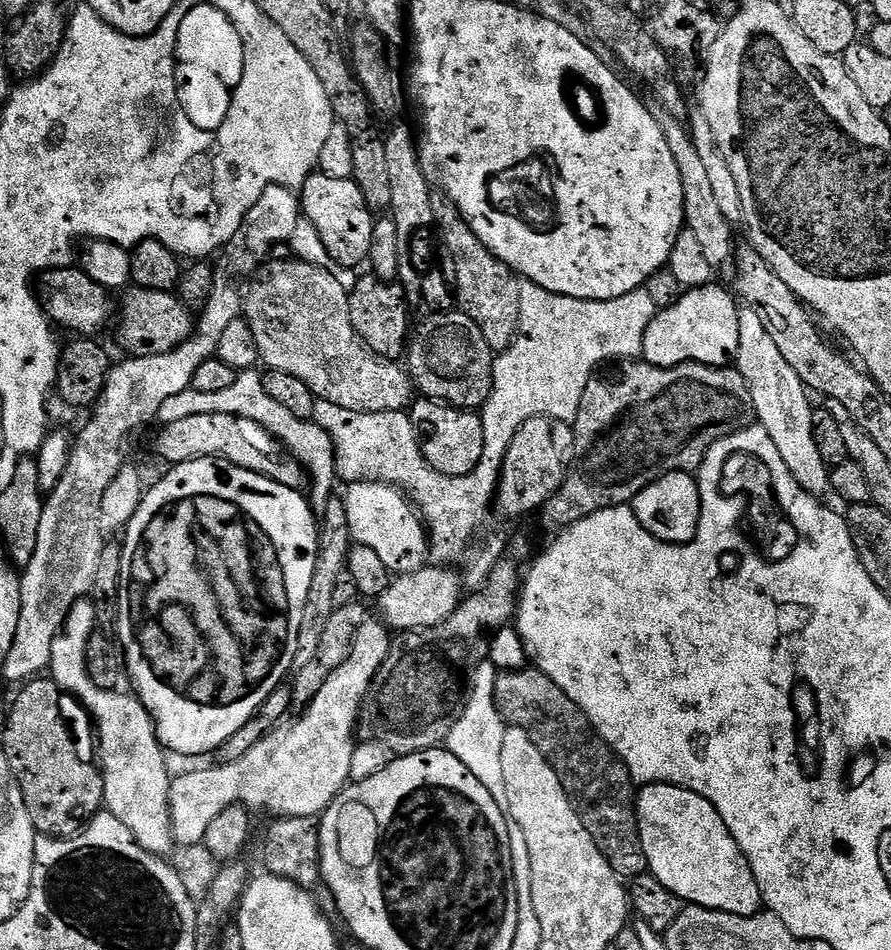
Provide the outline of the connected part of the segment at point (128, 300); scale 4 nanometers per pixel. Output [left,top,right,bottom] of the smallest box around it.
[115,286,194,357]

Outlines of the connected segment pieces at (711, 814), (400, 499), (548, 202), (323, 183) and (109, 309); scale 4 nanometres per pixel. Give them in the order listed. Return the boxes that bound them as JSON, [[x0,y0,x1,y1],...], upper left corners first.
[[636,784,762,916],[342,480,430,574],[484,148,564,236],[298,174,374,269],[38,266,114,338]]

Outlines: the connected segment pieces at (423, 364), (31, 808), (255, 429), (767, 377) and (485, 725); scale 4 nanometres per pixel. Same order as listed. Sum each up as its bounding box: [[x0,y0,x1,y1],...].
[[406,310,494,410],[2,678,104,838],[156,414,306,492],[734,306,830,498],[446,661,510,814]]

